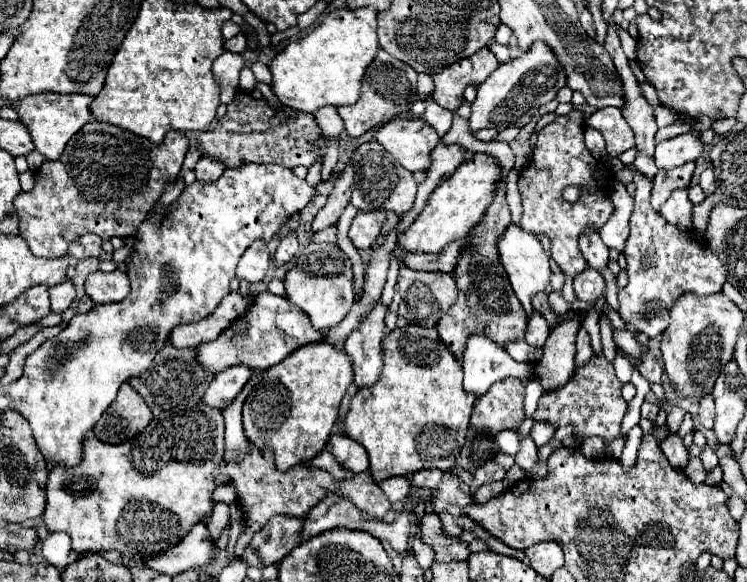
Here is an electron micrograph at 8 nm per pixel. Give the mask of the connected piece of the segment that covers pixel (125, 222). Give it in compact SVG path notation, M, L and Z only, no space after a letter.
M92 120L66 144L64 154L54 162L44 162L34 174L34 190L20 192L14 200L20 218L20 236L28 242L34 256L60 258L68 254L68 244L88 232L98 234L102 240L112 236L128 238L136 234L136 228L146 214L160 200L166 180L176 180L188 152L188 138L182 132L168 132L162 144L152 144L142 136L122 130L108 122Z

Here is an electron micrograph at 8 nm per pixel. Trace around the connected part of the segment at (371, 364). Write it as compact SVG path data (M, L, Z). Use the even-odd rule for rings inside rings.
M382 300L364 316L360 326L350 332L344 342L346 354L354 362L354 384L356 390L368 388L382 376L382 340L384 340L384 316L386 306Z

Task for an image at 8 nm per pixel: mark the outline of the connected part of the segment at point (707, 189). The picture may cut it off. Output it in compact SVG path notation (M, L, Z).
M708 168L708 170L702 172L702 176L700 176L700 186L702 186L702 190L704 190L706 196L708 196L708 194L714 194L716 182L714 182L714 170L712 170L712 168Z

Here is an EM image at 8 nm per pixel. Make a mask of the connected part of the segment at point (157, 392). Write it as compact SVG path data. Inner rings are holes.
M166 344L150 364L144 376L132 378L130 386L154 402L154 420L136 438L124 444L104 444L94 436L82 442L82 462L78 466L56 464L48 476L48 498L44 524L48 532L66 532L72 540L72 550L78 554L118 550L126 560L138 564L144 556L154 556L184 538L200 518L212 512L212 492L216 488L212 470L224 456L224 418L222 410L206 406L202 396L212 380L212 372L196 364L196 350L178 350Z

